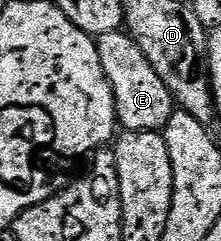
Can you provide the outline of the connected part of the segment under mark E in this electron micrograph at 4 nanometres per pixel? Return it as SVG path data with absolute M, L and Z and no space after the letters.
M121 29L99 36L96 48L98 57L102 57L102 69L112 86L119 126L125 131L163 132L172 116L174 100L136 40L127 30Z

